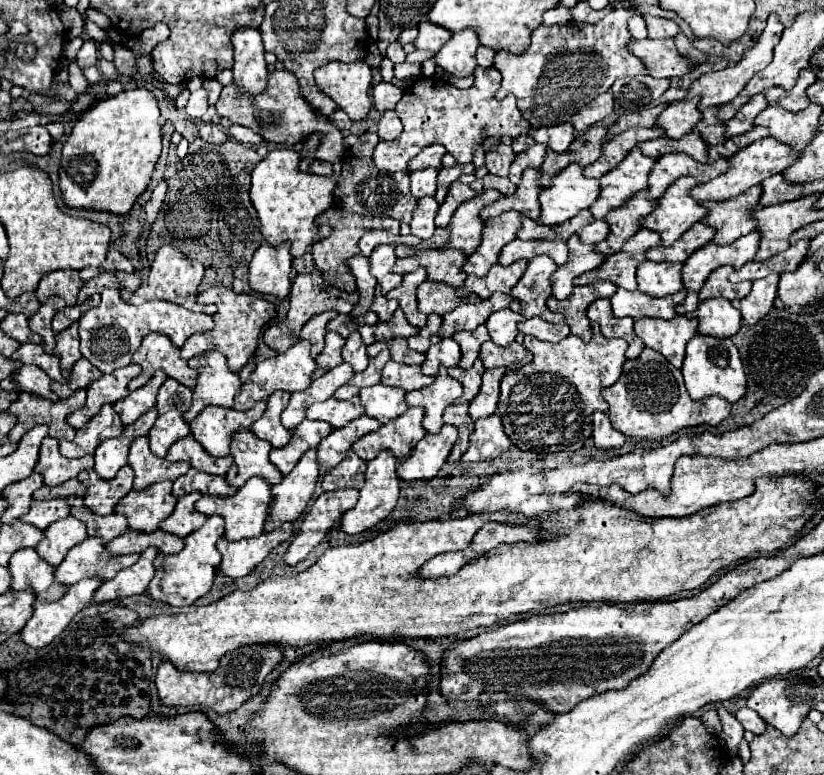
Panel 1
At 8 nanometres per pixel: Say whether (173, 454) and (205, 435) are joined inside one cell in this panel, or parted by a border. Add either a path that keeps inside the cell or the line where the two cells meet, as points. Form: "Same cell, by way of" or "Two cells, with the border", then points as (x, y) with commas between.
Two cells, with the border (191, 434), (202, 445), (204, 451), (212, 455), (212, 457), (227, 457), (230, 454)

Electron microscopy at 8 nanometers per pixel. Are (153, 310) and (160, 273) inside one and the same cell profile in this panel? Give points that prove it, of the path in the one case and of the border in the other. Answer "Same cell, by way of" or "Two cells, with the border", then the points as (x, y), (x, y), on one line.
Two cells, with the border (120, 290), (122, 301), (130, 305), (138, 306), (148, 301), (162, 300), (176, 303), (176, 305), (185, 307), (188, 311), (193, 312)

